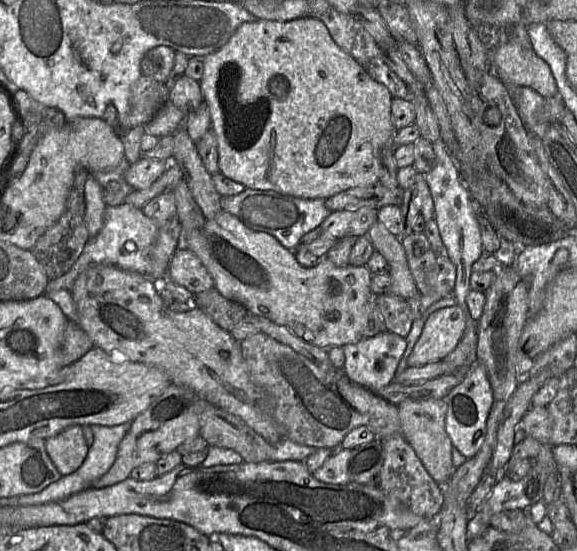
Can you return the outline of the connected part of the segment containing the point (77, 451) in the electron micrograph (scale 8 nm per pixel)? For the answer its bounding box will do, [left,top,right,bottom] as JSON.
[45,425,89,476]

